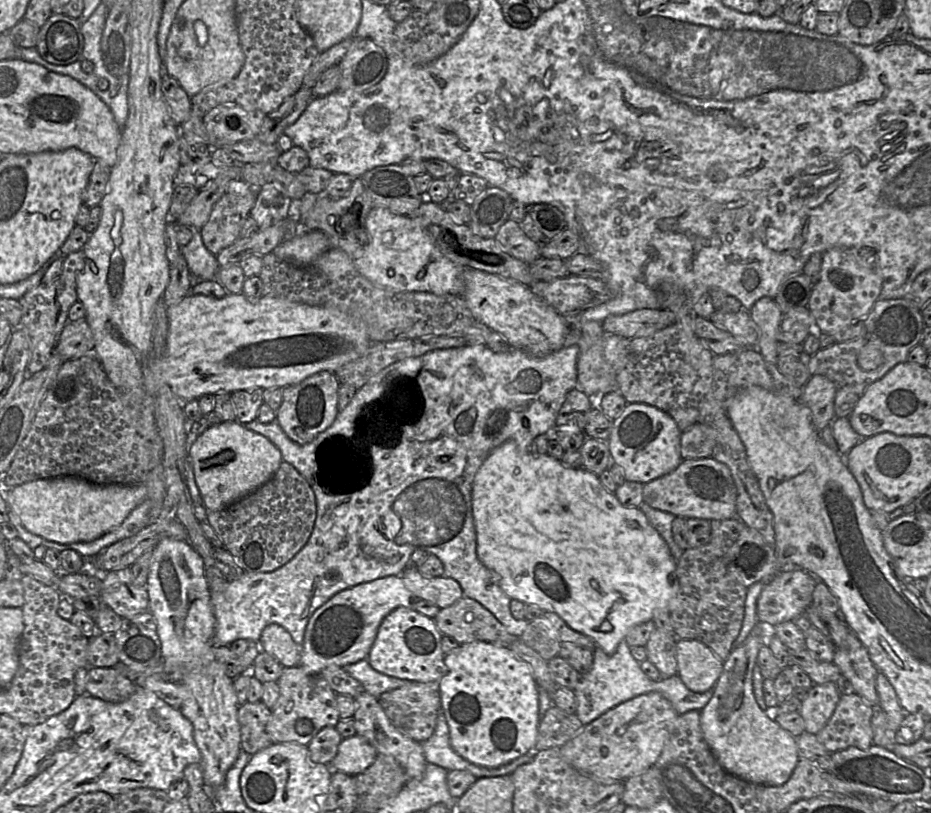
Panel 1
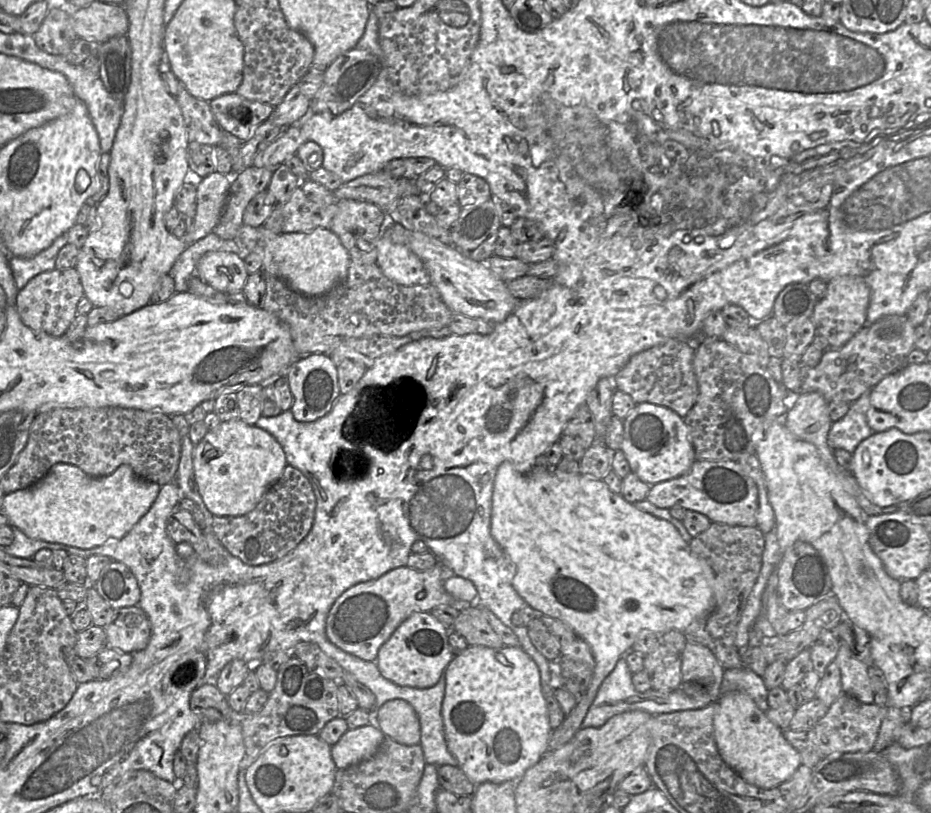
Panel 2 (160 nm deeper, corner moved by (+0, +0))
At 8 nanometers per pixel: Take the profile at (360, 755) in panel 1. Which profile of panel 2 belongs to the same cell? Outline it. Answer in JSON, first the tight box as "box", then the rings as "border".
{"box":[331,724,385,769],"border":[[[375,724],[347,730],[331,747],[337,769],[344,769],[373,756],[385,735]]]}

